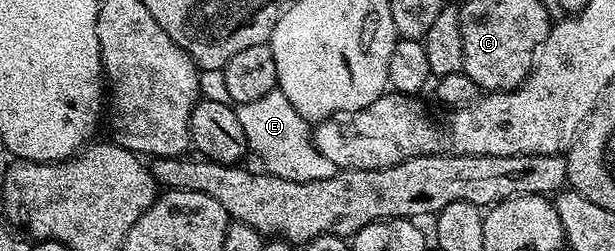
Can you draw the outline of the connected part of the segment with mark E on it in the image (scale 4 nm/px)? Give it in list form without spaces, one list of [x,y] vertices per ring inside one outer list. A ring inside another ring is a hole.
[[[278,89],[253,102],[237,105],[236,110],[240,126],[244,129],[247,147],[258,154],[263,162],[261,165],[271,176],[286,181],[310,182],[323,181],[339,172],[336,164],[325,158],[315,146],[309,121],[295,110],[292,102]]]

